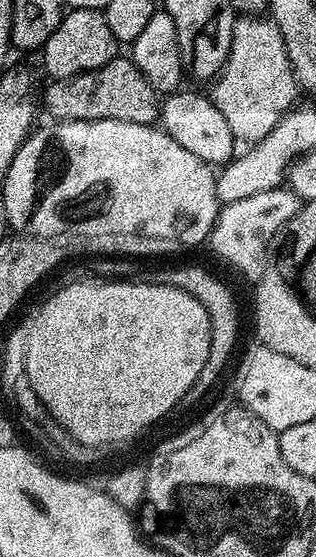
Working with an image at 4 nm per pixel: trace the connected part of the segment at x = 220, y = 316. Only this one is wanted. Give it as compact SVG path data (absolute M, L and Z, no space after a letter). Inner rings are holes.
M200 266L162 268L157 274L154 274L154 280L158 283L164 283L165 286L180 288L182 291L188 292L194 299L200 300L200 304L204 305L204 310L208 313L210 336L208 359L200 370L200 376L197 377L196 384L192 386L185 396L187 403L198 402L213 386L234 350L240 326L238 304L231 290L220 279Z

